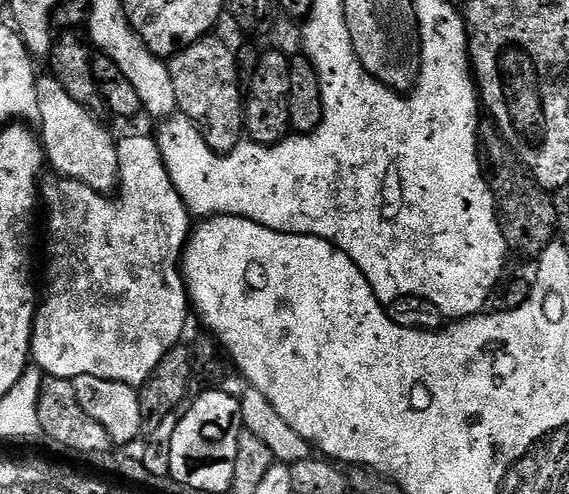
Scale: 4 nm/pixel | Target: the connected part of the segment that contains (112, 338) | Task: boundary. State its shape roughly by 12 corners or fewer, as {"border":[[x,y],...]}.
{"border":[[153,135],[41,181],[33,363],[141,389],[192,312]]}

